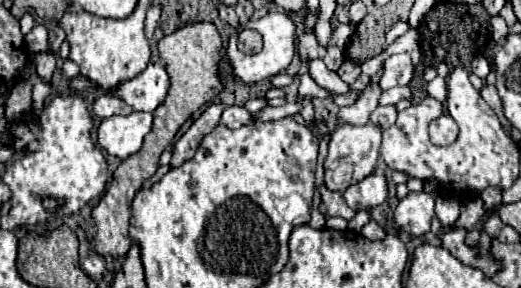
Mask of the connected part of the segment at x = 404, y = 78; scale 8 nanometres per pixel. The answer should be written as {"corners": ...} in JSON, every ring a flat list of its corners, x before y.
{"corners":[[408,52,402,54,392,54,386,62,384,62,384,72,380,78,380,88,388,90,394,86,408,86,410,80,414,76,414,64]]}

